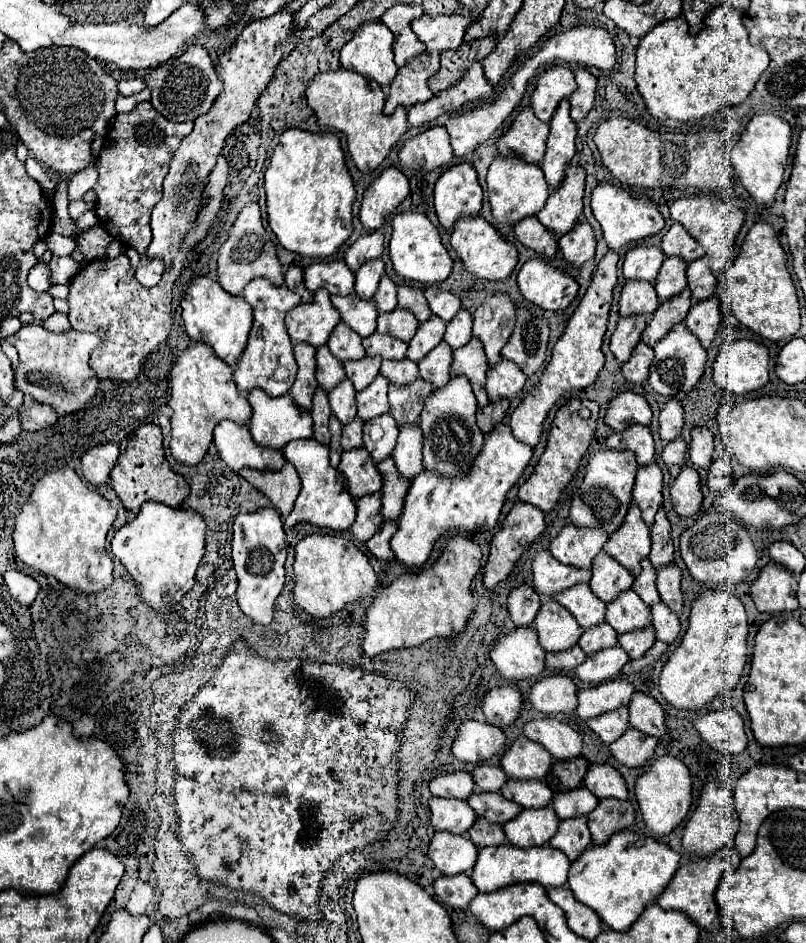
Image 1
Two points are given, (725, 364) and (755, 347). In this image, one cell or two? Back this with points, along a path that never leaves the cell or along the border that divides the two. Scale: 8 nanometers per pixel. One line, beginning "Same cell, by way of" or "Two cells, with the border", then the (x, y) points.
Same cell, by way of (731, 360)

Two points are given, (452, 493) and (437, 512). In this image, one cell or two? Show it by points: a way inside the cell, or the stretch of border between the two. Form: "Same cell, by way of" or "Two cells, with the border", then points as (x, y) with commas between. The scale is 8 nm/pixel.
Same cell, by way of (448, 505)

